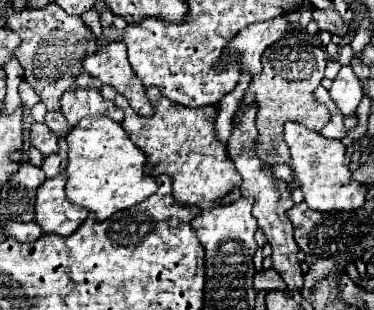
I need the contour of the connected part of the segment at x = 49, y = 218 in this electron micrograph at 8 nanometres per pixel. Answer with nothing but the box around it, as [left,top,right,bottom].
[35,174,89,236]

